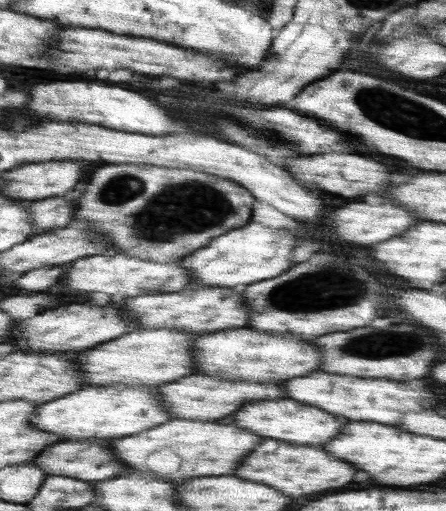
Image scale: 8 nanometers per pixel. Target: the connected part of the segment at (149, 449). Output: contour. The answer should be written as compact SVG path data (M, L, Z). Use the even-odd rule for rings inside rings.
M170 420L152 432L142 432L136 436L116 440L112 452L120 452L134 470L156 472L162 480L186 480L196 476L220 476L234 474L240 466L238 462L250 454L250 448L256 448L262 442L262 436L236 424L208 422L208 420Z

